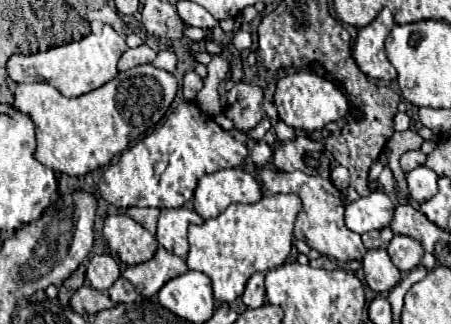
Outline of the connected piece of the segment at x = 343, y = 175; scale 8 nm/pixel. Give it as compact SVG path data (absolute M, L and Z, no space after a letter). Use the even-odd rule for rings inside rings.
M337 167L331 173L331 181L339 191L345 191L349 187L349 171L345 167Z

